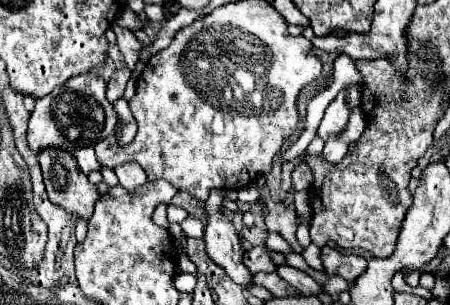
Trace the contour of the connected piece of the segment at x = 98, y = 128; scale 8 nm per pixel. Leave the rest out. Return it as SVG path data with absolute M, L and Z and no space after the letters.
M83 73L61 87L53 89L49 95L37 99L35 109L29 119L29 129L27 129L27 143L29 147L39 153L45 147L61 147L61 149L73 149L71 153L75 155L81 171L99 171L99 161L95 157L95 143L105 139L107 135L113 133L115 123L117 123L117 113L113 111L113 105L105 97L107 83L105 79L95 73Z

